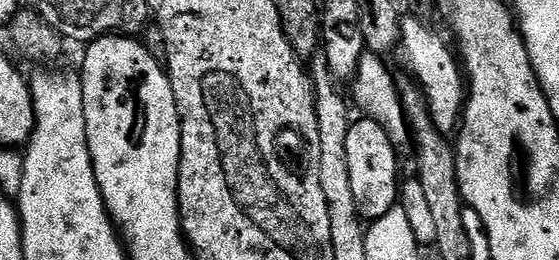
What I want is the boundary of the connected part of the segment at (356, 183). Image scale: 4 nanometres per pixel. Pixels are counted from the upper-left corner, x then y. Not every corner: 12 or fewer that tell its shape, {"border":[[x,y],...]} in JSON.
{"border":[[353,120],[346,163],[365,222],[397,208],[402,176],[378,122]]}

